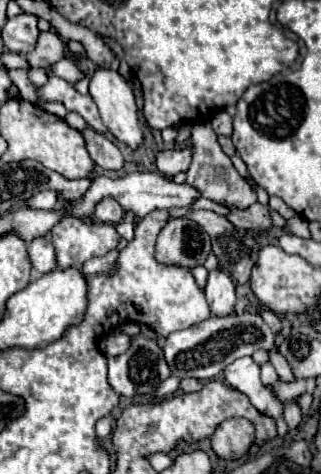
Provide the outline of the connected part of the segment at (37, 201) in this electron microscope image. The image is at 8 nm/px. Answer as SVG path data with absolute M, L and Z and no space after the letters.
M45 190L45 192L37 192L37 196L31 196L27 200L27 206L31 208L39 208L39 210L53 210L59 204L59 196L53 190Z

